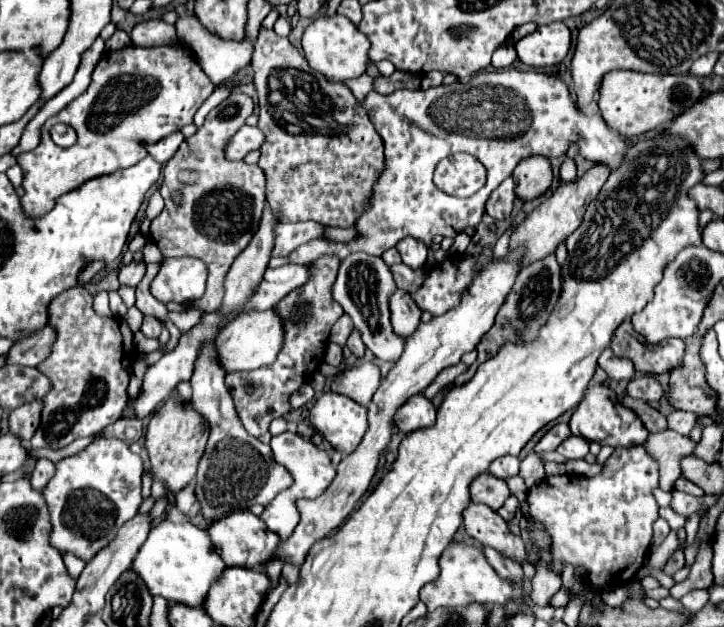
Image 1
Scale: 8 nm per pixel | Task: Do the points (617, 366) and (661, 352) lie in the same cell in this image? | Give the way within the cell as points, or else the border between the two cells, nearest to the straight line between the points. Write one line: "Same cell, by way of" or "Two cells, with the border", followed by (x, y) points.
Two cells, with the border (610, 348), (618, 357), (625, 357), (631, 359), (633, 366), (636, 368), (637, 375)

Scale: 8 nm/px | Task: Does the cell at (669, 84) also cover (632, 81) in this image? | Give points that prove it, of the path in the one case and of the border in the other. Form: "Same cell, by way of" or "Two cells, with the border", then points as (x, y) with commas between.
Same cell, by way of (642, 98)

